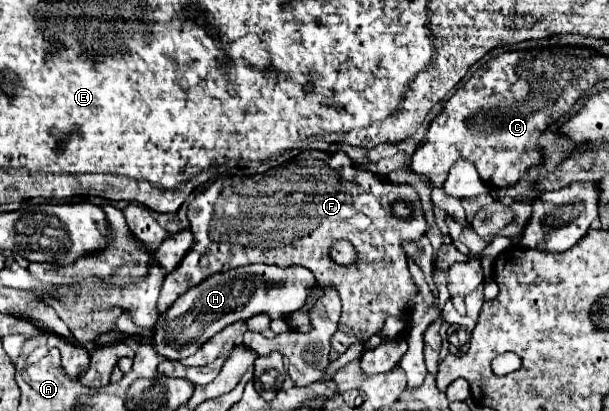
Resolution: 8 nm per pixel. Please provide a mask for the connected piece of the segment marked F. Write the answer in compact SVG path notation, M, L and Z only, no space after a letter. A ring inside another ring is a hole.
M349 158L345 160L345 168L341 168L341 172L329 168L325 162L311 162L309 166L301 166L301 164L279 166L279 168L275 168L275 174L215 180L203 192L195 194L195 198L189 204L187 216L191 222L191 232L195 234L195 250L191 250L187 254L187 258L183 258L183 262L173 270L173 274L171 272L167 274L161 296L159 296L159 304L157 304L159 314L163 310L167 310L167 306L171 306L171 302L175 302L175 298L179 298L179 294L183 294L183 290L199 284L203 278L207 278L219 270L225 270L227 266L233 268L233 266L249 264L251 254L257 258L257 262L261 260L261 264L277 265L282 268L293 265L305 266L305 268L313 270L313 274L315 274L313 293L310 294L305 306L299 312L285 316L283 320L289 324L291 330L297 330L297 332L311 330L311 324L307 322L307 307L313 305L321 297L322 287L325 285L337 286L337 290L341 294L341 302L343 302L343 312L341 312L341 322L339 322L339 340L333 342L335 350L331 350L331 360L335 360L351 344L355 344L355 342L363 344L375 332L381 332L385 326L385 320L389 316L405 318L405 314L407 314L405 310L409 308L407 302L413 296L417 296L417 286L415 286L413 276L405 262L403 242L415 242L427 230L427 222L421 212L419 196L411 186L397 186L397 184L381 180L379 176L375 176L371 172L353 168ZM399 200L403 200L411 206L409 220L401 220L393 214L393 204ZM341 238L351 240L359 252L359 260L351 266L337 266L329 258L329 248L333 246L335 240L341 240ZM271 246L277 248L279 264L269 262L271 250L267 250L267 248L271 248Z

